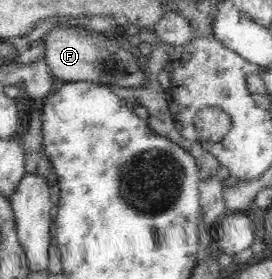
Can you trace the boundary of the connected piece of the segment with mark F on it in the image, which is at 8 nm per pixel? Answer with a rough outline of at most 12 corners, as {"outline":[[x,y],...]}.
{"outline":[[59,26],[42,41],[57,81],[139,89],[137,57],[114,36]]}

